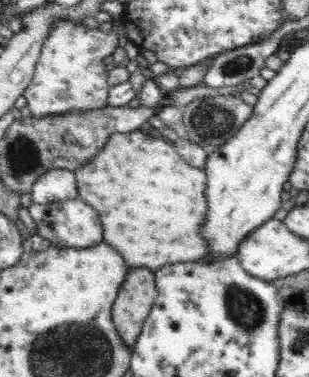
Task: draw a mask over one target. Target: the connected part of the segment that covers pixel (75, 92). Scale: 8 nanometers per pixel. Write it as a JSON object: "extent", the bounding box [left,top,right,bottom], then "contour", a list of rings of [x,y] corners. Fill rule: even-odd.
{"extent":[23,18,127,118],"contour":[[[58,18],[58,22],[54,24],[42,46],[38,62],[35,63],[34,77],[23,94],[31,116],[44,118],[70,112],[98,110],[108,106],[111,86],[108,84],[104,58],[114,54],[120,38],[127,37],[124,24],[114,25],[110,32],[90,30],[87,25],[74,24],[66,18]]]}

